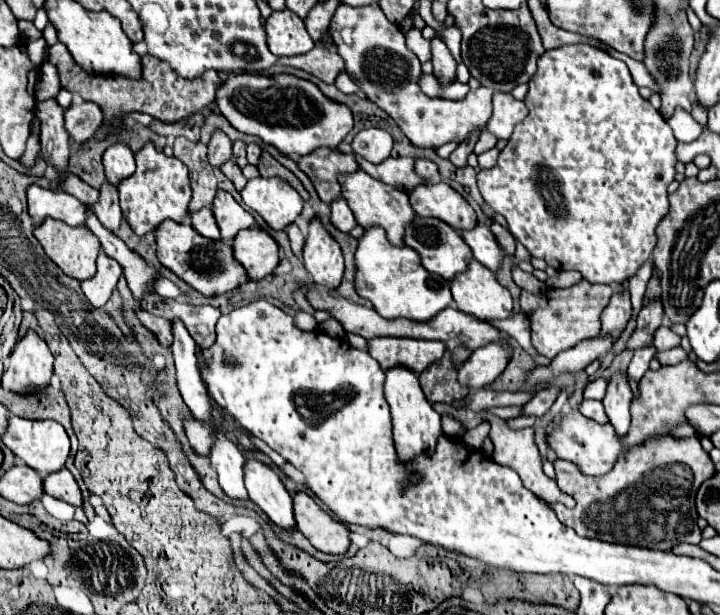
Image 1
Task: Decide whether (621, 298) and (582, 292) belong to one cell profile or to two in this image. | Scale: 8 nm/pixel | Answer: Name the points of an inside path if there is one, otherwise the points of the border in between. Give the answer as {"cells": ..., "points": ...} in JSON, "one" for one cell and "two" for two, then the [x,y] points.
{"cells":"two","points":[[601,335],[602,312],[604,312],[604,310],[606,309],[606,306],[608,305],[608,302],[610,301],[612,294],[615,292],[615,288]]}

